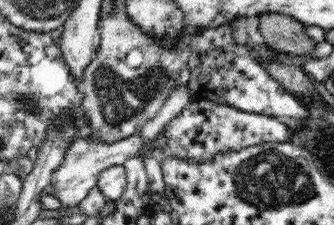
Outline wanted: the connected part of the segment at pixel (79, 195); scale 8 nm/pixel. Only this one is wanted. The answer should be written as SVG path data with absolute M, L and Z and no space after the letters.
M162 132L149 143L146 143L139 133L112 142L104 141L104 139L96 137L96 135L89 134L82 138L76 138L68 146L69 149L64 156L62 166L52 173L48 192L56 196L64 207L77 206L88 196L88 192L97 185L100 174L104 173L109 167L123 166L128 160L135 157L142 159L142 162L144 162L147 160L147 155L150 155L152 159L161 159L167 150L166 144L168 144L168 139Z

